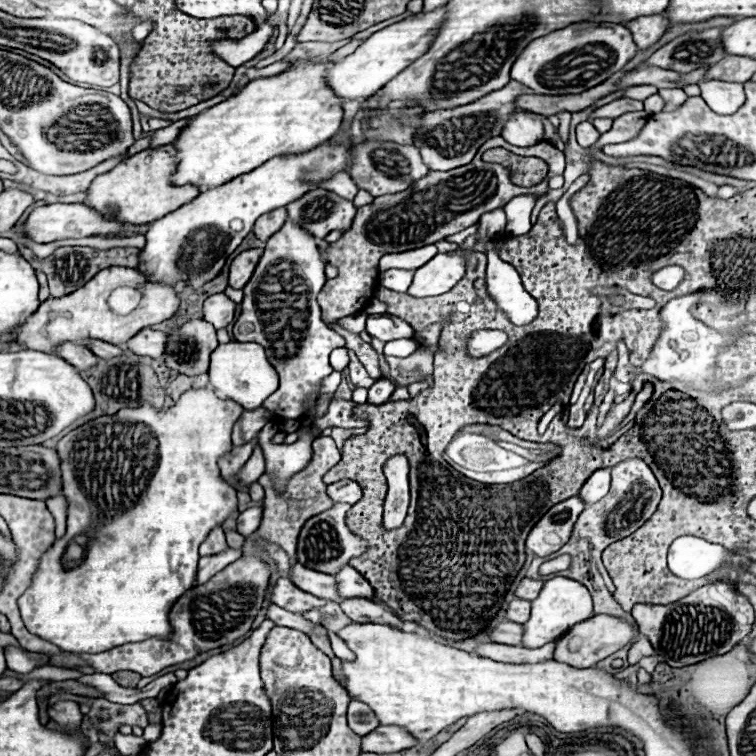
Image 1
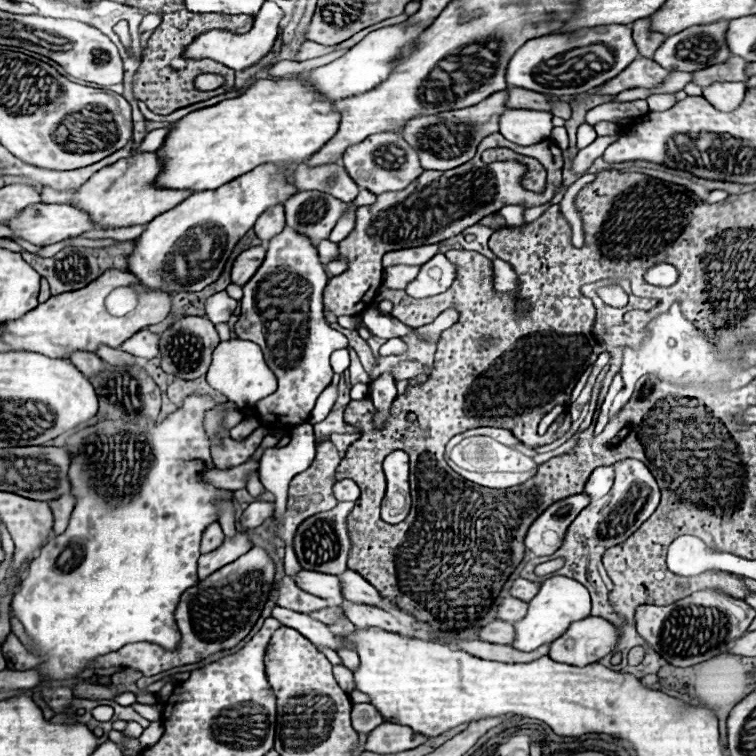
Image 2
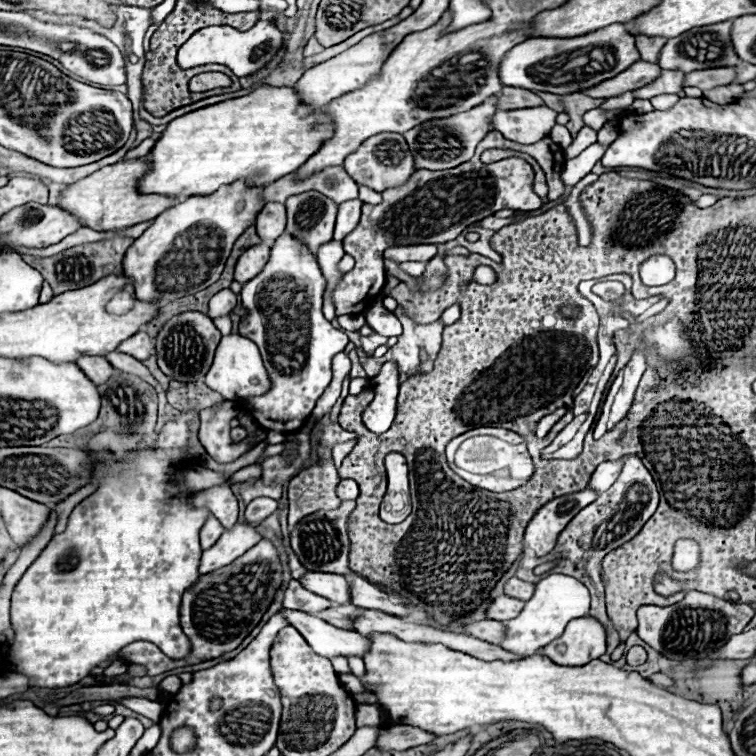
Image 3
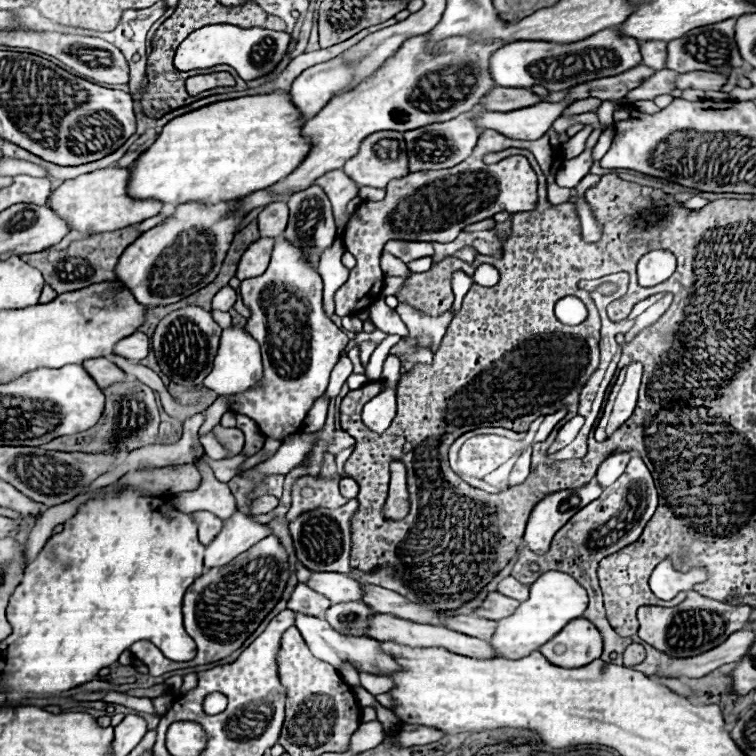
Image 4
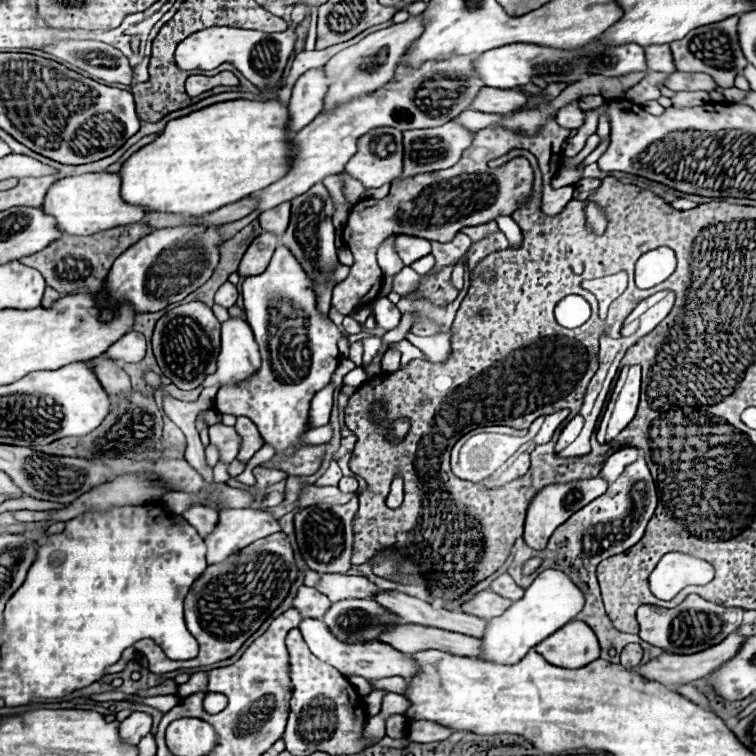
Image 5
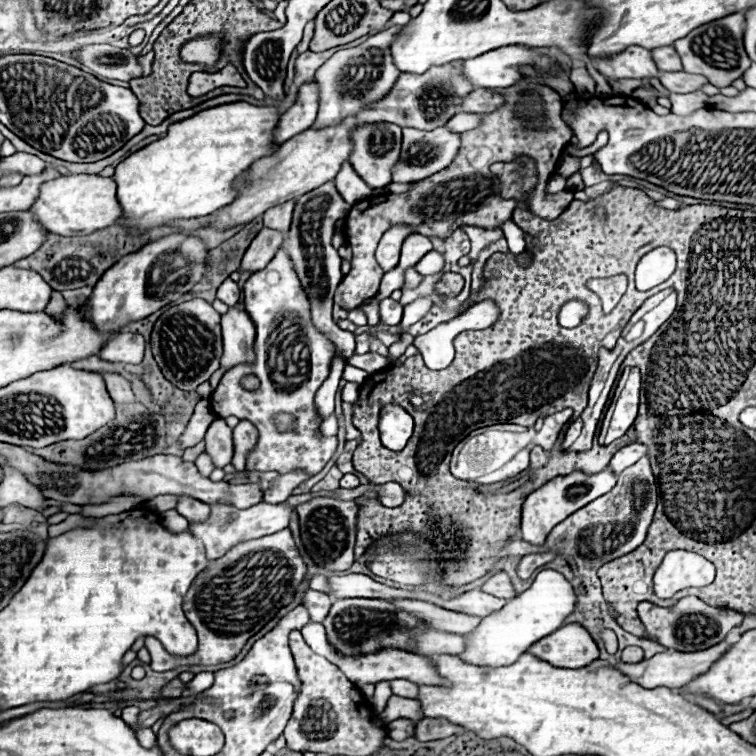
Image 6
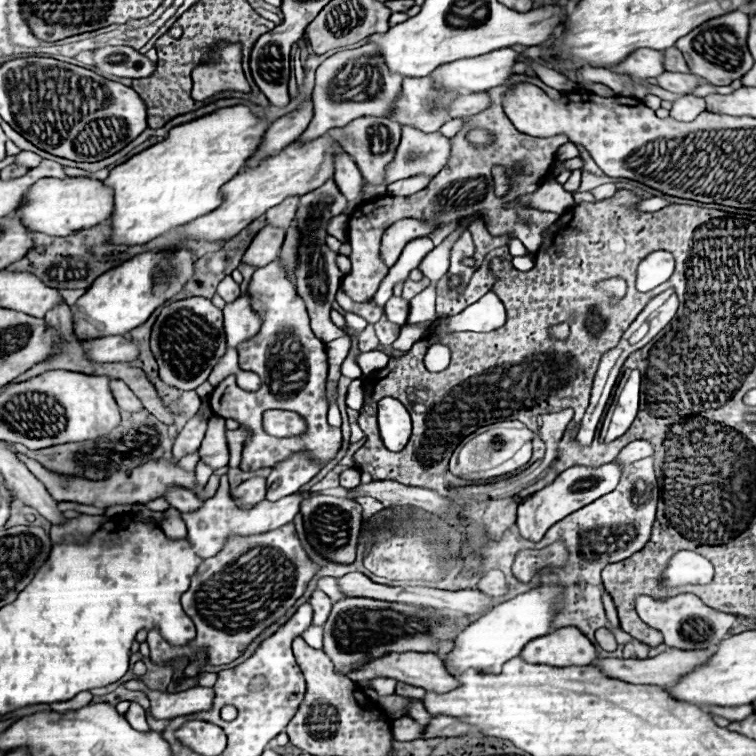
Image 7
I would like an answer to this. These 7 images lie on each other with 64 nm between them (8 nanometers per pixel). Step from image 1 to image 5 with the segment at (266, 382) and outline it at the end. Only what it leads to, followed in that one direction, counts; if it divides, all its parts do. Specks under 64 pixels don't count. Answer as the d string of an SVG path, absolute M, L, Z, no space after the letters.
M230 316L222 322L222 348L218 354L218 370L208 376L202 388L238 384L260 368L258 344L252 328L244 318Z

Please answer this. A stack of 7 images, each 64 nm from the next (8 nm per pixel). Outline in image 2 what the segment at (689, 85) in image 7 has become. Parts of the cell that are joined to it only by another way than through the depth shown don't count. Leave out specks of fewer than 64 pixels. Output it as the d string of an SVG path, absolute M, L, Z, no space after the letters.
M732 56L726 64L716 64L716 68L704 68L704 72L692 72L692 82L700 88L706 88L714 82L746 82L744 68L746 60Z

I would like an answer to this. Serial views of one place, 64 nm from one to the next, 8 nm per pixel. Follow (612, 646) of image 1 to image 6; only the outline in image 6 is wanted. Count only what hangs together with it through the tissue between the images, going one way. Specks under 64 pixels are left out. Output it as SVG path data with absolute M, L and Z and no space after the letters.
M566 624L532 644L528 654L558 668L582 668L598 658L598 646L580 624Z

